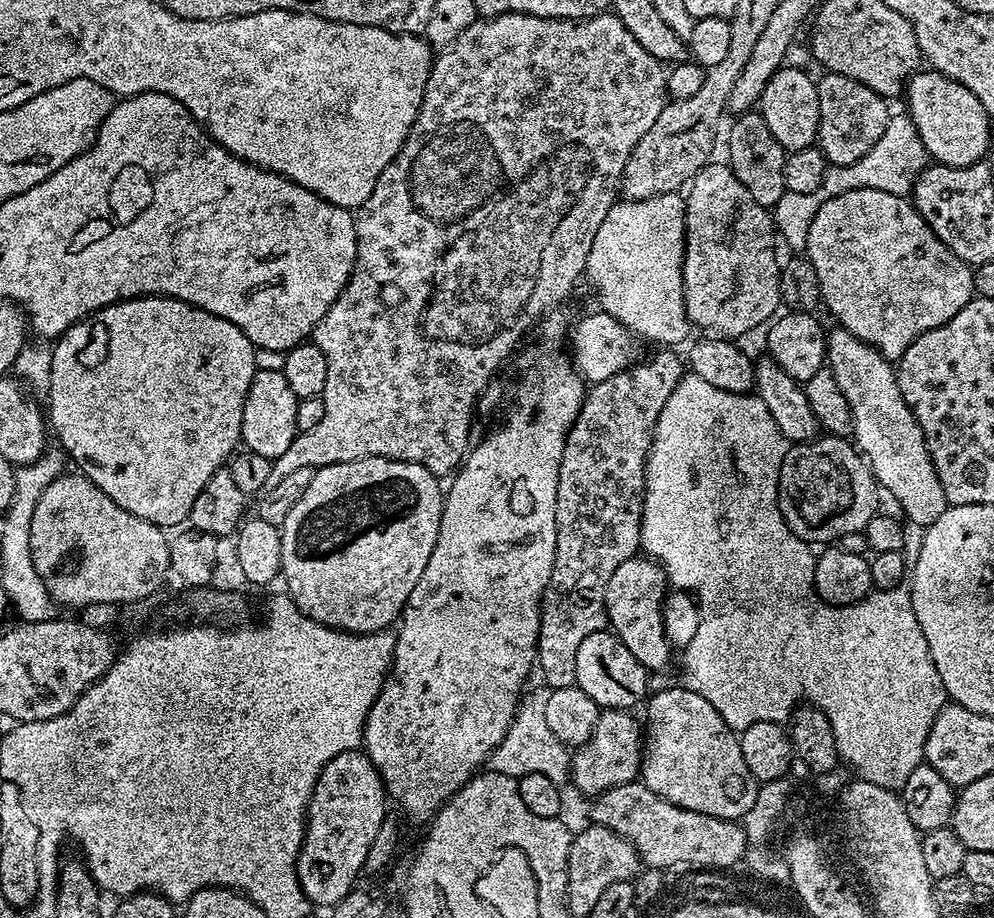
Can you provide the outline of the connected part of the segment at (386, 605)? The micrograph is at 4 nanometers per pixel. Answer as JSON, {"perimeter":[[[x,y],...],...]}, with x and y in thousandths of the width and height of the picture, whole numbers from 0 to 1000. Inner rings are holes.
{"perimeter":[[[369,497],[356,503],[333,505],[327,510],[319,510],[314,515],[312,529],[300,542],[296,556],[288,560],[288,569],[283,571],[282,585],[284,586],[284,612],[282,621],[284,633],[289,648],[294,650],[298,662],[310,671],[311,675],[318,675],[330,684],[339,684],[341,688],[356,688],[366,693],[369,688],[385,688],[393,685],[401,676],[406,658],[412,651],[412,643],[421,638],[421,630],[425,630],[425,621],[429,621],[429,612],[433,612],[433,603],[437,603],[437,590],[441,590],[441,577],[447,559],[448,537],[445,535],[444,524],[429,508],[408,503],[407,501],[389,501],[383,497]]]}

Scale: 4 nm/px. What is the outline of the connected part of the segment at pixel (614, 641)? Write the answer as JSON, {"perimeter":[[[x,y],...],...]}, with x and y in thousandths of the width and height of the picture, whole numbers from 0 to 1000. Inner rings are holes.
{"perimeter":[[[615,686],[599,688],[594,691],[581,704],[581,734],[579,735],[578,748],[586,751],[598,765],[603,767],[605,772],[626,771],[629,773],[639,772],[639,767],[647,768],[653,757],[652,740],[654,733],[652,729],[626,704],[624,696]]]}

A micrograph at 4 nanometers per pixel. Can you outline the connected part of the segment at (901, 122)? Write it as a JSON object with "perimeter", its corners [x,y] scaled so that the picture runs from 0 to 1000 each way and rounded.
{"perimeter":[[[894,125],[891,142],[887,142],[887,150],[883,150],[883,155],[879,155],[879,159],[875,159],[875,163],[870,170],[863,172],[863,176],[850,183],[836,182],[834,188],[827,194],[827,203],[820,205],[816,211],[799,211],[789,208],[787,216],[783,216],[779,228],[780,252],[788,265],[790,261],[798,270],[796,272],[798,276],[808,276],[813,269],[815,242],[819,242],[819,233],[823,233],[829,218],[864,205],[887,207],[891,211],[912,215],[922,202],[923,194],[931,183],[935,182],[935,179],[934,164],[916,126]]]}

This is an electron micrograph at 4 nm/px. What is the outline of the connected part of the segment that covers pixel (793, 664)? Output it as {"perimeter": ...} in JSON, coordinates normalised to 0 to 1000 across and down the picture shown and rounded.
{"perimeter":[[[690,407],[682,416],[682,420],[678,420],[678,425],[674,429],[674,434],[670,434],[670,442],[666,444],[666,451],[660,461],[660,467],[656,474],[656,488],[652,492],[652,499],[648,503],[648,554],[644,561],[644,596],[647,605],[657,609],[665,619],[668,620],[668,626],[671,635],[677,642],[695,647],[700,659],[704,662],[704,681],[698,690],[698,696],[694,698],[694,704],[687,707],[688,715],[688,741],[687,748],[693,749],[698,756],[706,756],[706,760],[710,760],[710,765],[714,765],[714,769],[718,769],[718,773],[722,773],[722,778],[726,778],[726,782],[730,786],[730,791],[734,791],[736,796],[743,800],[748,796],[751,791],[759,791],[759,786],[779,786],[780,789],[789,789],[796,781],[797,776],[806,765],[818,767],[819,770],[825,771],[827,778],[831,778],[831,782],[835,786],[835,791],[839,795],[839,804],[841,805],[841,816],[845,818],[845,827],[850,833],[861,840],[860,844],[864,849],[875,852],[879,856],[887,856],[898,861],[908,859],[911,847],[915,847],[915,843],[920,843],[920,839],[931,831],[930,814],[932,806],[936,800],[936,793],[940,791],[942,779],[950,771],[952,766],[952,755],[950,753],[950,744],[944,734],[944,730],[940,725],[940,717],[936,717],[936,704],[932,704],[932,691],[928,691],[928,682],[924,682],[924,672],[920,669],[920,660],[915,655],[915,645],[912,639],[906,638],[896,641],[890,645],[878,643],[873,646],[870,654],[864,654],[861,658],[855,660],[847,660],[841,662],[838,658],[831,658],[819,644],[817,635],[817,620],[819,618],[819,601],[815,594],[809,588],[805,588],[795,577],[795,573],[789,568],[789,561],[785,559],[785,513],[787,512],[787,503],[791,499],[795,484],[789,478],[789,474],[783,468],[783,464],[779,464],[779,455],[775,455],[775,447],[771,447],[771,442],[760,429],[749,429],[747,427],[731,427],[730,425],[722,425],[722,420],[714,420],[714,416],[710,416],[701,410]]]}

